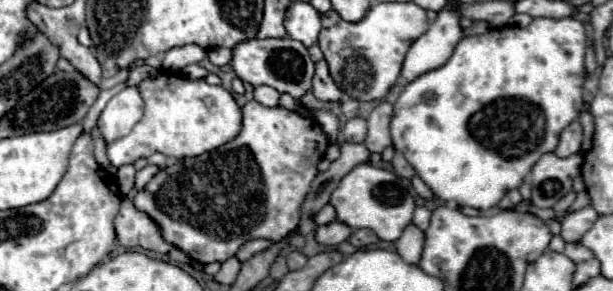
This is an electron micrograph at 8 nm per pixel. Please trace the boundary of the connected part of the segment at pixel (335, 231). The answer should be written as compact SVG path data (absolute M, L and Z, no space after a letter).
M335 220L331 224L319 226L315 232L315 240L323 246L337 246L337 244L345 242L349 238L349 234L351 234L351 228Z

